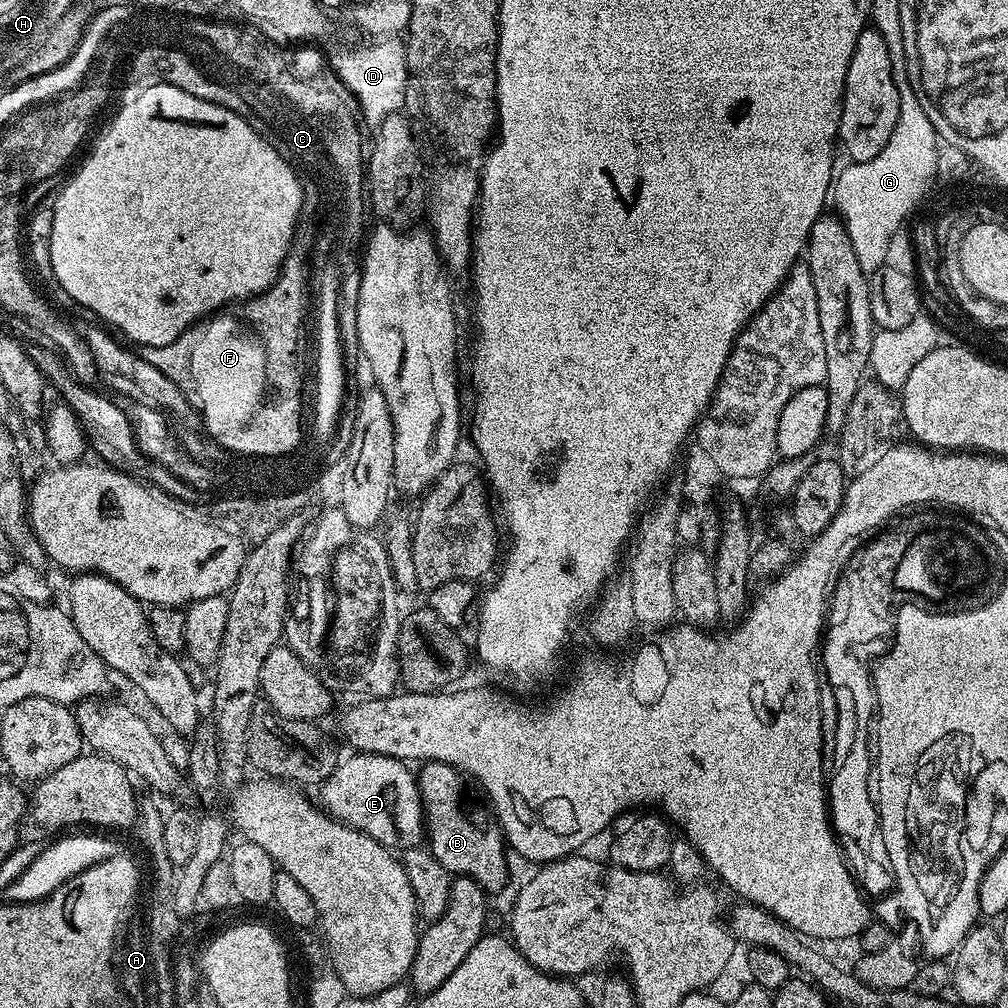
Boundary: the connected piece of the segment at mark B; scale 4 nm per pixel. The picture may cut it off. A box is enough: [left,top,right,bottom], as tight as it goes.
[418,760,508,894]

